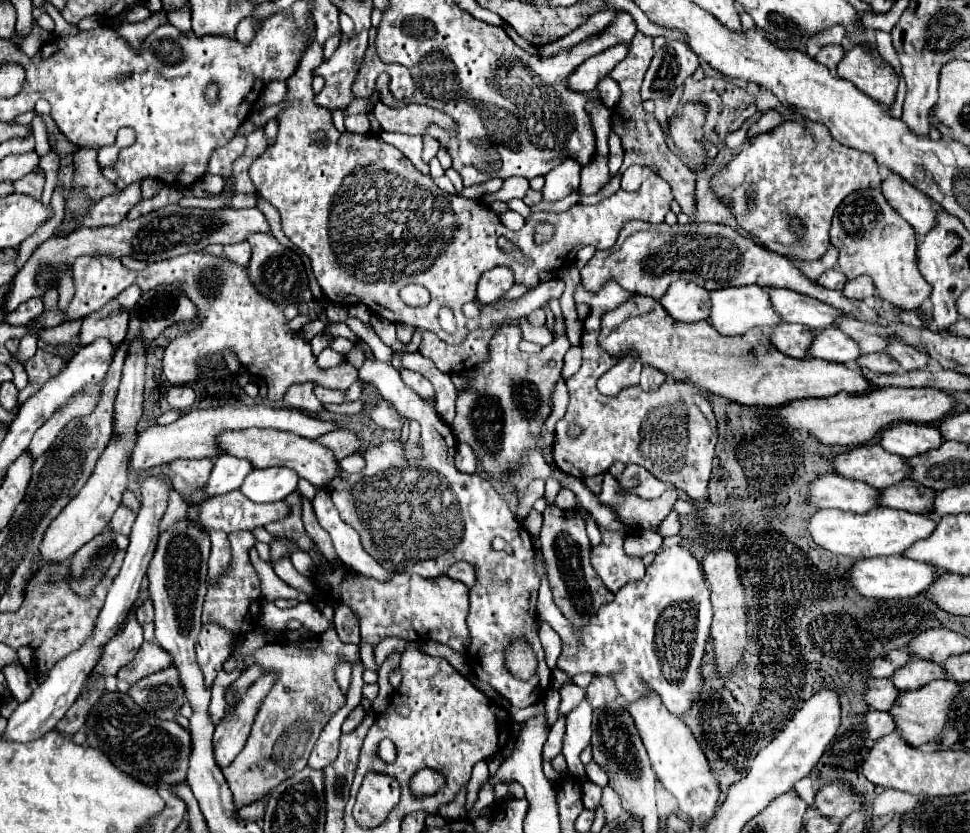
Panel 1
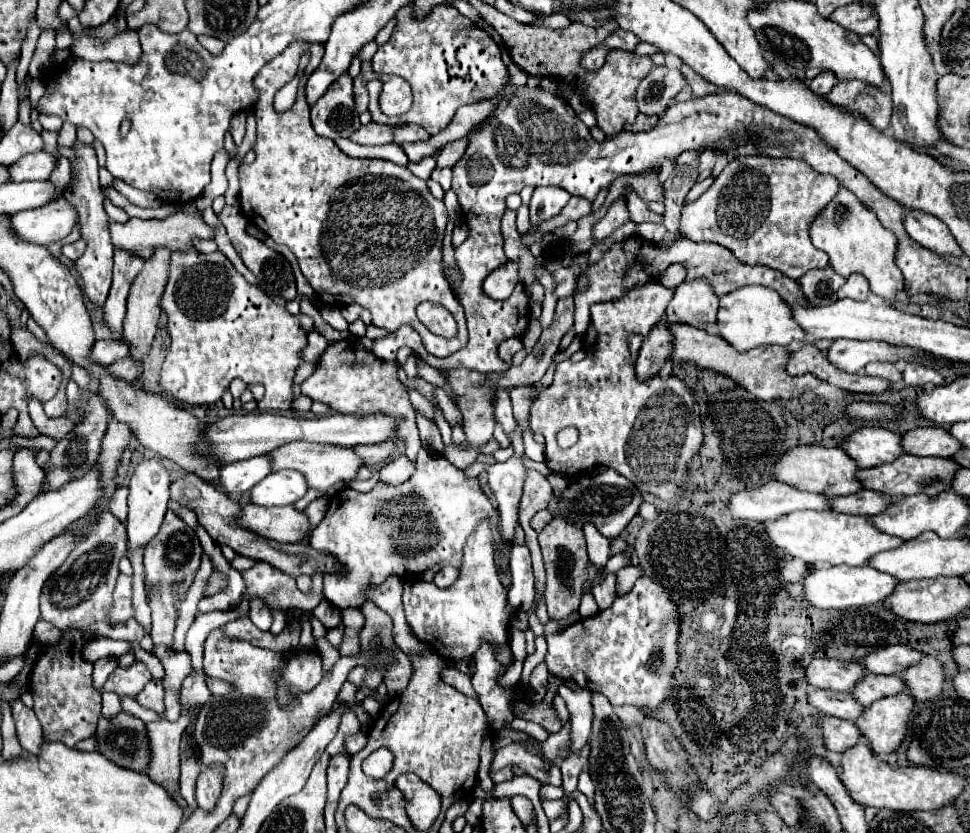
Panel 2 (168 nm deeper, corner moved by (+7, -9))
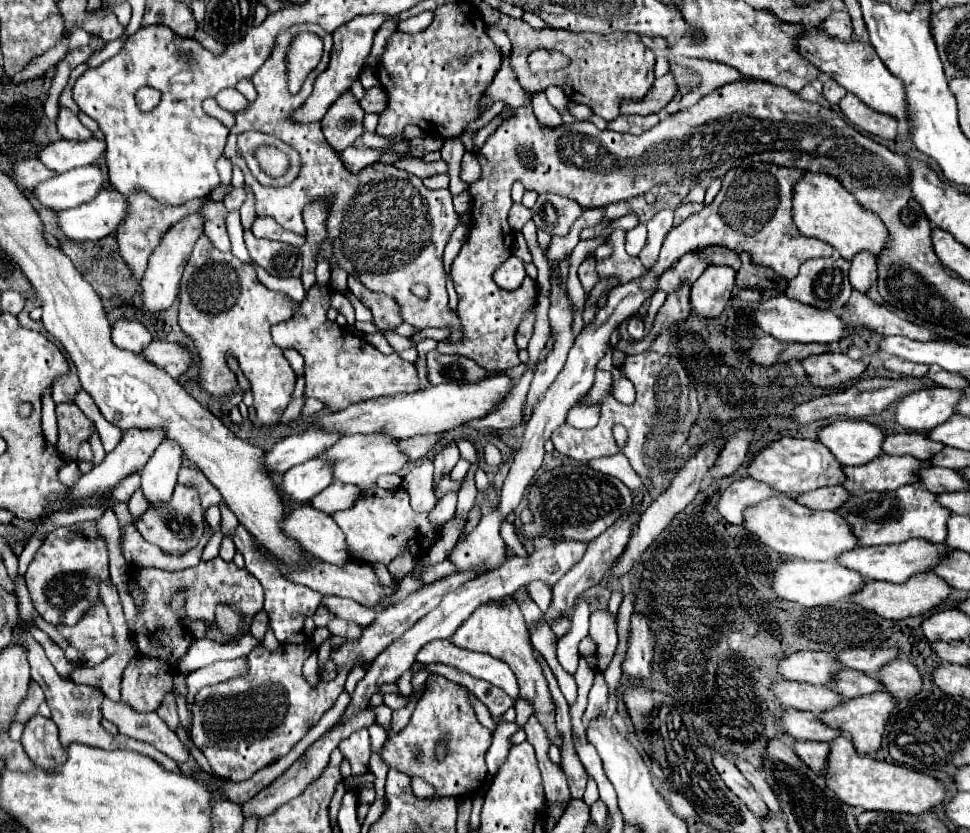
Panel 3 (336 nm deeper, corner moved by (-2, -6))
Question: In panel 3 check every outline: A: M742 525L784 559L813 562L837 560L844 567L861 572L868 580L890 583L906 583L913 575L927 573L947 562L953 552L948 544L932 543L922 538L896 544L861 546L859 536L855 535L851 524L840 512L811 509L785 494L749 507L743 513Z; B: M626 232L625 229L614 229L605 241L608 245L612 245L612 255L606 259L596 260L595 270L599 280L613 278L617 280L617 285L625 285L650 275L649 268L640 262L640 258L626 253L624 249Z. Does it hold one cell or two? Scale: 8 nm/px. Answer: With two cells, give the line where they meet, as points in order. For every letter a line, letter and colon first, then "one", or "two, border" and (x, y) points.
A: two, border (860, 545), (842, 553), (836, 559)
B: one

